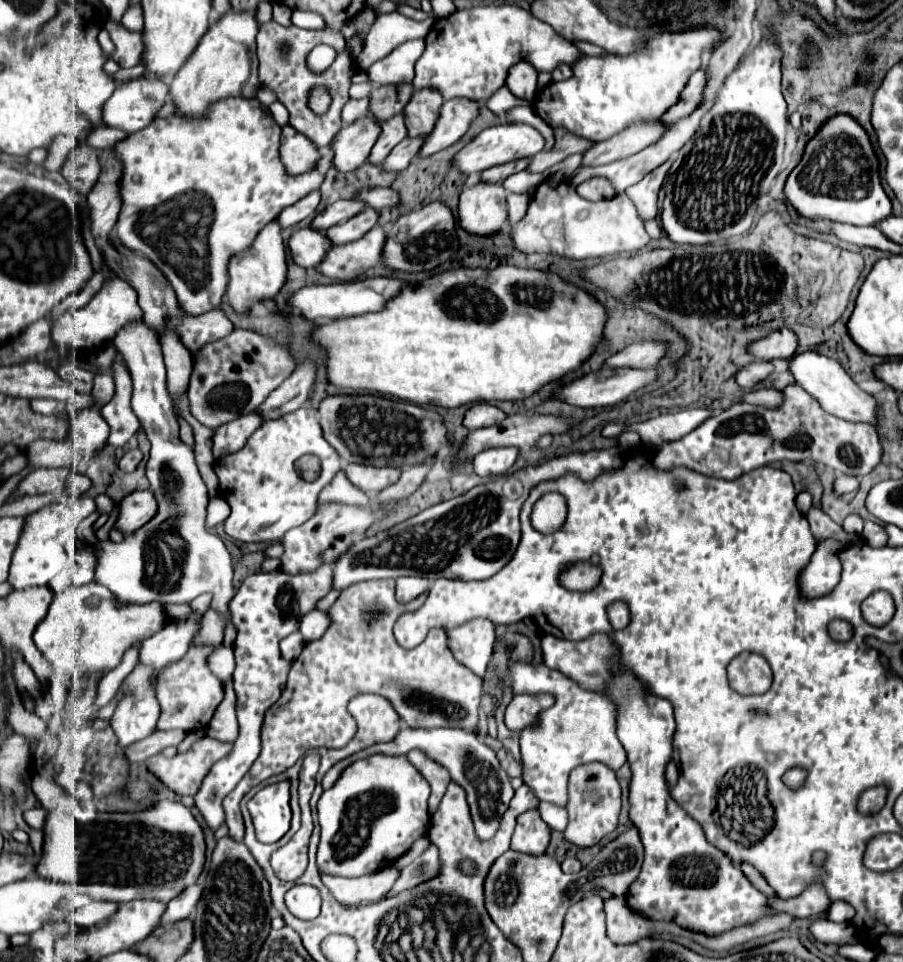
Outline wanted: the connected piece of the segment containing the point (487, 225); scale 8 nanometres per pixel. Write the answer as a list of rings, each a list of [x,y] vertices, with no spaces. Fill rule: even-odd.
[[[478,183],[462,189],[458,223],[464,231],[480,237],[492,237],[502,231],[506,219],[506,191],[500,183]]]

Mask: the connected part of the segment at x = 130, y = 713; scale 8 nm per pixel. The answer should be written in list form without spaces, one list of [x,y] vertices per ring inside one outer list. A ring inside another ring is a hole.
[[[136,663],[134,671],[120,685],[122,699],[118,701],[116,711],[110,719],[110,725],[112,725],[112,729],[114,729],[114,733],[120,741],[120,747],[128,747],[134,741],[140,741],[140,739],[148,737],[156,727],[156,721],[160,717],[160,705],[158,705],[154,687],[152,687],[152,675],[154,675],[154,669],[150,669],[148,665]]]

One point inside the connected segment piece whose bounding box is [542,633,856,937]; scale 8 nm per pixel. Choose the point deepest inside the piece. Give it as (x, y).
(684, 879)

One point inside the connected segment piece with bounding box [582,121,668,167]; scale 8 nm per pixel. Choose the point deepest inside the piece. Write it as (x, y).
(630, 141)

